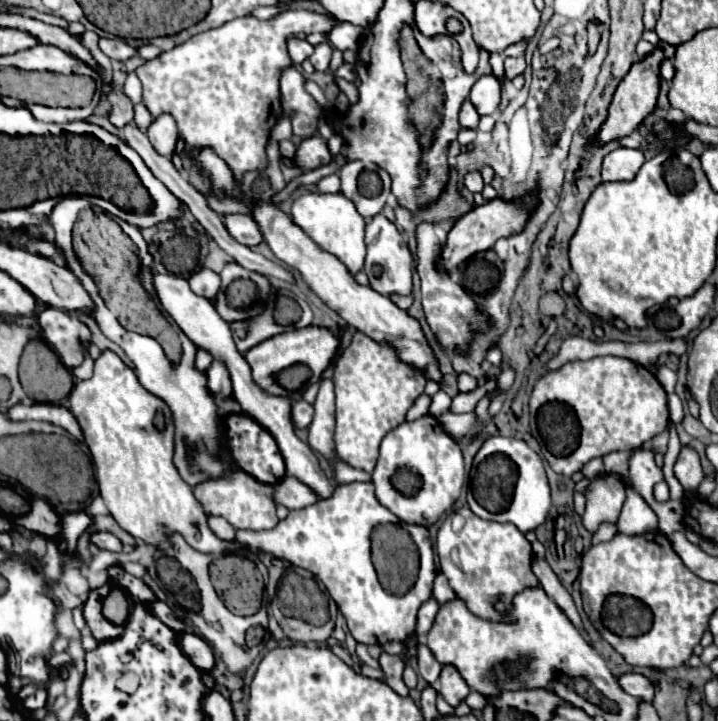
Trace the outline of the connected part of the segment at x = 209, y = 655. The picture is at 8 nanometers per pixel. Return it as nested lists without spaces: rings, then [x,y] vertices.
[[[181,634],[181,650],[185,652],[185,656],[199,668],[199,670],[213,670],[215,668],[215,654],[213,654],[213,648],[201,638],[201,636],[195,636],[195,634]]]

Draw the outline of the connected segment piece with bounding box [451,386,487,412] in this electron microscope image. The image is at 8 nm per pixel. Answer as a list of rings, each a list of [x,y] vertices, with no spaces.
[[[479,386],[477,390],[469,392],[469,394],[457,394],[453,398],[453,404],[451,404],[451,412],[473,412],[477,402],[487,394],[487,388],[485,386]]]

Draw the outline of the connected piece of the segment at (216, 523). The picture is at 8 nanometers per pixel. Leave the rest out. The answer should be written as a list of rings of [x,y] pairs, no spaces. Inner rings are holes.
[[[209,516],[209,528],[221,540],[235,540],[235,528],[221,516]]]

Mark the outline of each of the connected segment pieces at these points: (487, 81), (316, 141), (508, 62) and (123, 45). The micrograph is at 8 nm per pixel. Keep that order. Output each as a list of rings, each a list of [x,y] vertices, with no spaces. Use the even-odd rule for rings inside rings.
[[[481,76],[471,88],[469,100],[479,114],[495,114],[501,102],[501,86],[495,76]]]
[[[321,136],[305,138],[295,152],[293,164],[301,170],[315,170],[319,166],[325,166],[331,162],[331,154],[327,148],[327,142]]]
[[[505,58],[505,74],[509,80],[513,80],[517,74],[523,74],[527,68],[525,58]]]
[[[101,38],[99,40],[99,48],[105,56],[115,58],[115,60],[127,60],[131,56],[135,56],[135,48],[131,48],[125,40],[121,38]]]

